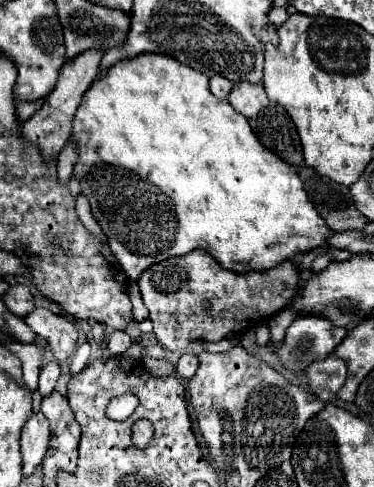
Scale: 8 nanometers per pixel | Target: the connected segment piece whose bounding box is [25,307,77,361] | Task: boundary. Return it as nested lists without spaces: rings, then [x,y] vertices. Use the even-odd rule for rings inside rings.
[[[35,309],[25,317],[25,323],[47,341],[53,357],[65,361],[75,353],[77,347],[77,329],[65,315],[55,315],[49,309]]]

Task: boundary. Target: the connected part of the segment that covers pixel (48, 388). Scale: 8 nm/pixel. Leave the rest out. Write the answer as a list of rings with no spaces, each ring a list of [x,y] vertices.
[[[47,363],[47,365],[41,369],[41,373],[39,373],[39,393],[41,393],[43,397],[49,397],[49,395],[53,393],[55,383],[57,383],[57,379],[59,379],[59,373],[61,373],[61,369],[59,369],[57,363]]]

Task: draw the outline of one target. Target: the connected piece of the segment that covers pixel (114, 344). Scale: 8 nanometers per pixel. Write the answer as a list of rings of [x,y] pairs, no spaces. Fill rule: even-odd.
[[[113,331],[111,337],[107,339],[107,349],[115,355],[125,353],[131,347],[131,337],[125,331]]]

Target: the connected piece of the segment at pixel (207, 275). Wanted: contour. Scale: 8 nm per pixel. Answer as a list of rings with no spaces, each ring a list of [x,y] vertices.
[[[191,251],[183,257],[171,257],[165,259],[139,277],[139,289],[143,295],[143,301],[151,313],[153,321],[153,333],[157,335],[159,343],[169,351],[183,351],[193,341],[221,341],[223,337],[229,337],[233,333],[239,333],[243,329],[249,329],[271,315],[279,313],[295,295],[299,273],[291,261],[285,261],[271,271],[261,273],[231,273],[223,269],[211,255],[205,251]]]

